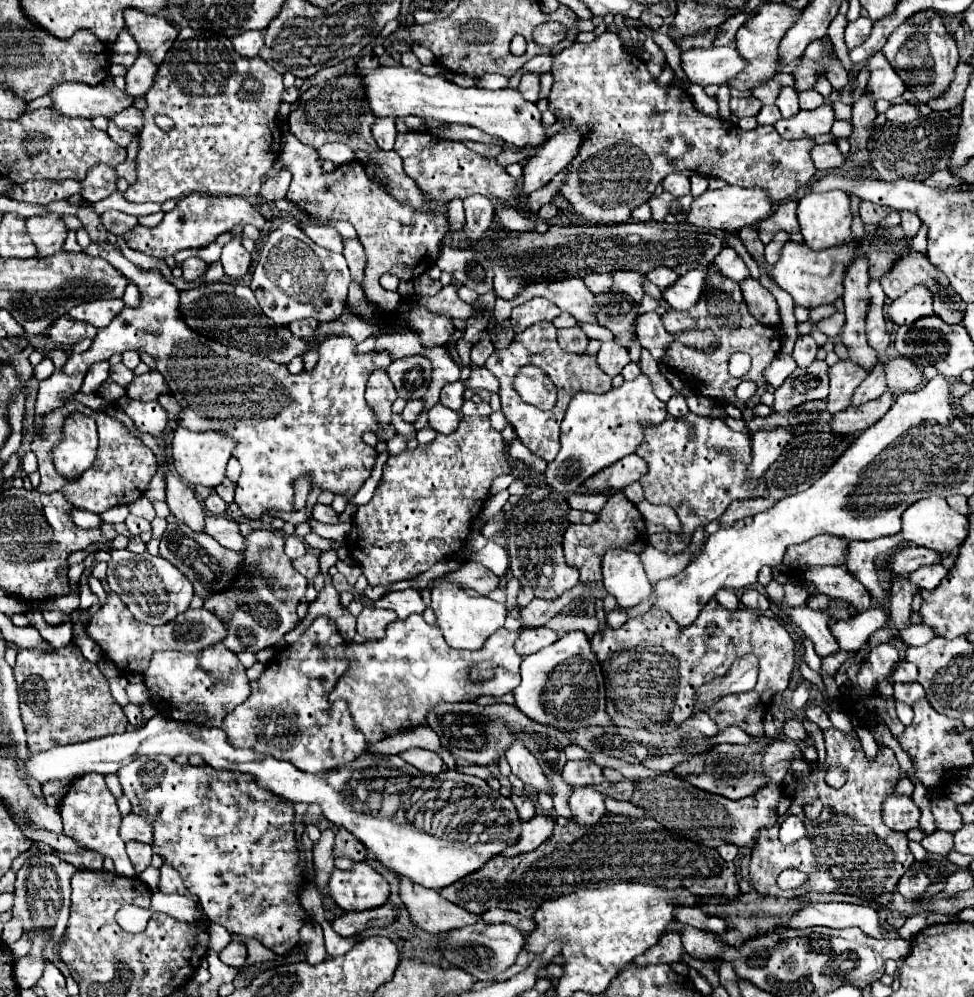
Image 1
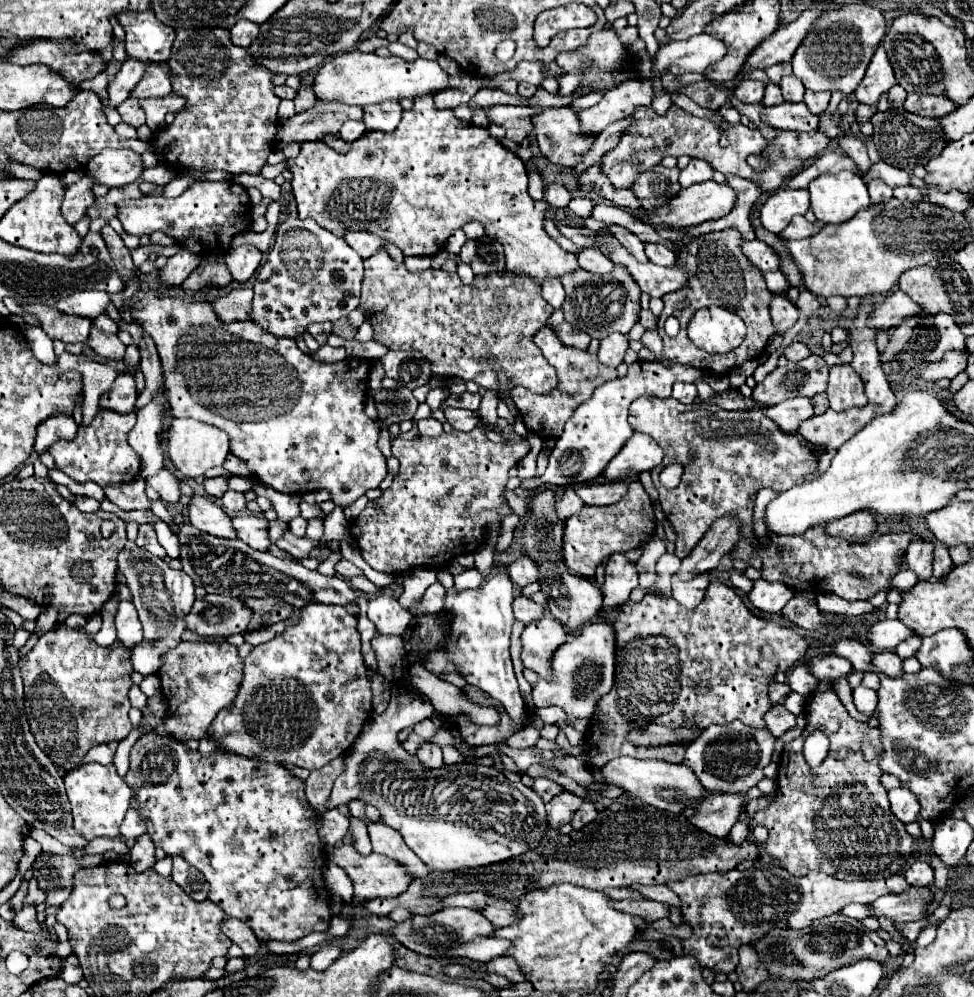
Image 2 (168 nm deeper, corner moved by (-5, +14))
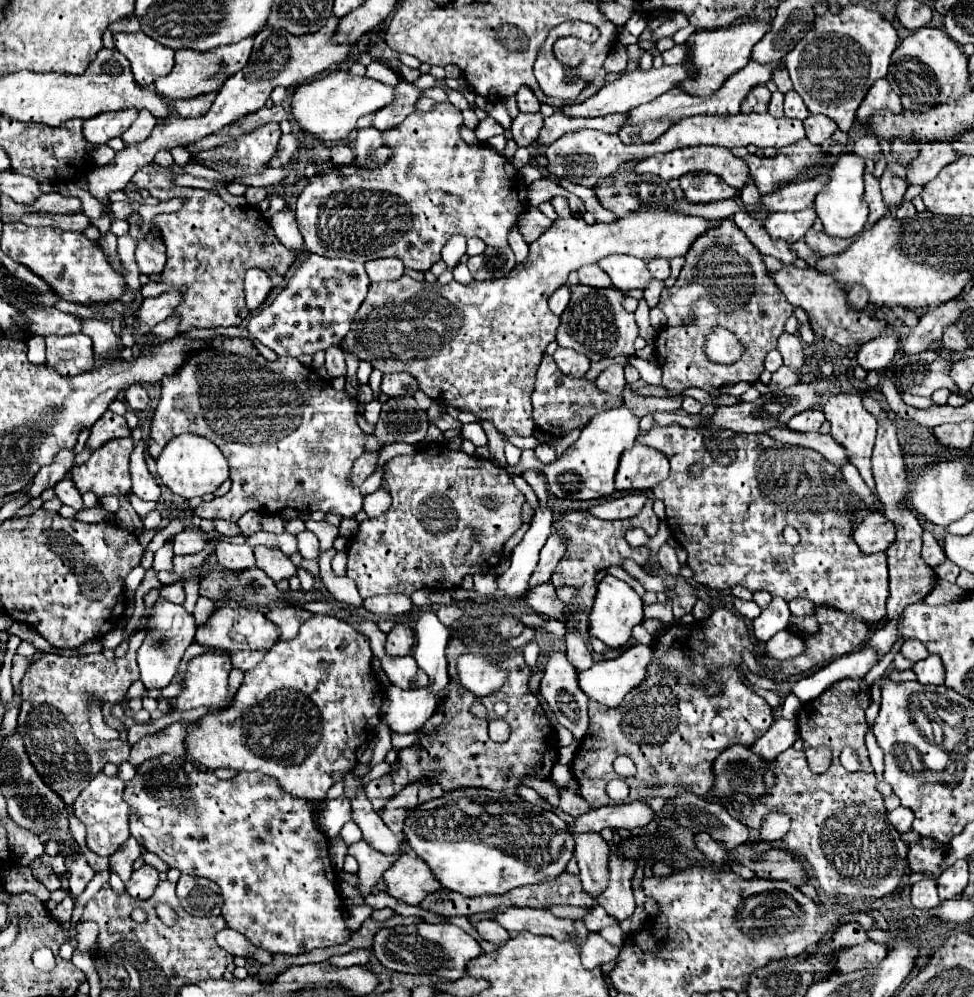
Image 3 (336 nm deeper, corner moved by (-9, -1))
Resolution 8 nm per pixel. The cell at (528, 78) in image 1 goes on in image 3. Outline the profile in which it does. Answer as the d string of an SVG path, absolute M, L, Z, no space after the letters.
M519 113L511 125L511 133L513 133L517 147L529 147L531 143L535 143L541 127L543 127L543 115L541 113L535 113L535 115Z

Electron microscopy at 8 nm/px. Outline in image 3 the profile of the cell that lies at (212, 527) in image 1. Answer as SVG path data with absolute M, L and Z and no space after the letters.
M255 547L257 567L263 569L275 583L281 579L291 579L297 573L297 567L281 551L269 551L267 547Z

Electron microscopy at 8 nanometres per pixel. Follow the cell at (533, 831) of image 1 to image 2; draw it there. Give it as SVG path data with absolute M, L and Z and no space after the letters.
M561 792L553 800L549 800L545 804L545 808L547 808L547 826L559 828L559 826L567 824L573 818L575 810L579 808L581 800L583 798L571 794L571 792Z

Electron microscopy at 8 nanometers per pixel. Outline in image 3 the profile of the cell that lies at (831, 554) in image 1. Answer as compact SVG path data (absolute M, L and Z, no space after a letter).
M869 513L853 531L853 537L863 553L887 551L895 541L895 525L883 513Z

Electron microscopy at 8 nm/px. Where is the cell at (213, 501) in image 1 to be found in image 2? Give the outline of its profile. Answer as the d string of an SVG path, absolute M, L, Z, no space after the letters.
M227 490L221 496L221 504L229 510L229 512L241 512L245 508L245 496L241 492L235 490Z

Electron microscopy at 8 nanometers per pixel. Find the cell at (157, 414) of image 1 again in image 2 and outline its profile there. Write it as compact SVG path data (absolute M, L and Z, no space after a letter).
M153 398L147 406L137 410L137 424L131 430L129 444L143 458L143 476L153 476L163 468L163 424L165 424L165 408Z

